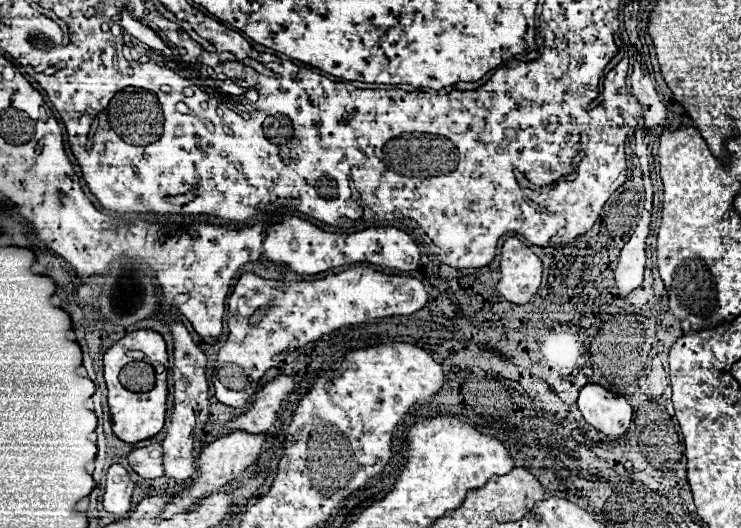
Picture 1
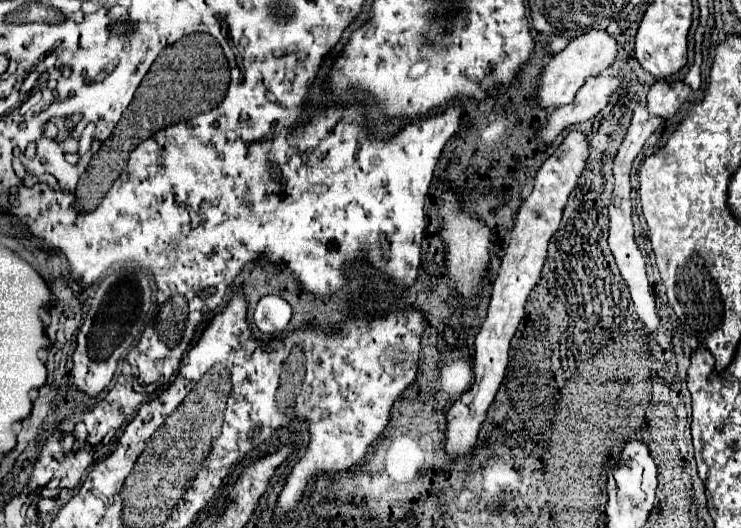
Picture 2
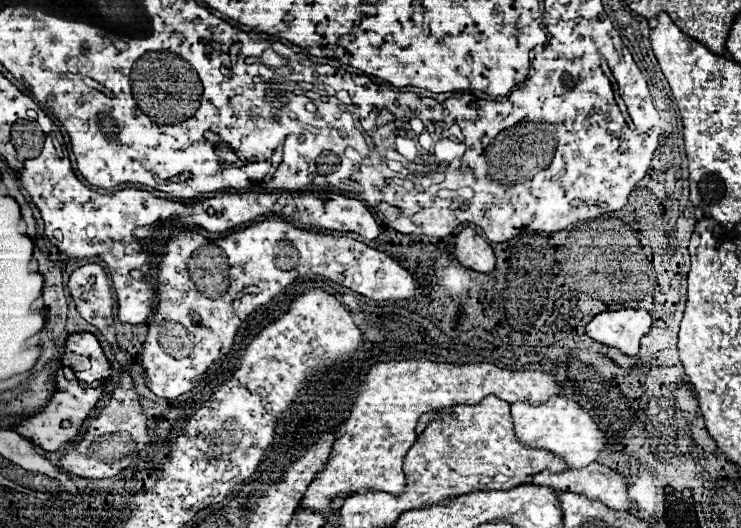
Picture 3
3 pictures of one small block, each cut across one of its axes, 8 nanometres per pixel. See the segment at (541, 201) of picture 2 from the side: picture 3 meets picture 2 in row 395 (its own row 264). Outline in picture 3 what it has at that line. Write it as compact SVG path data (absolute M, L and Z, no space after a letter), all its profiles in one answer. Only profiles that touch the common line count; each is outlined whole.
M464 228L458 236L456 236L456 250L454 250L456 260L476 272L492 272L494 264L496 264L496 256L494 250L490 248L490 244L476 234L476 230L472 228Z

